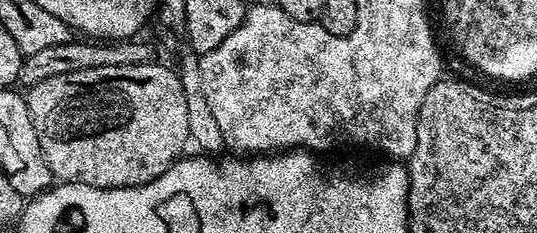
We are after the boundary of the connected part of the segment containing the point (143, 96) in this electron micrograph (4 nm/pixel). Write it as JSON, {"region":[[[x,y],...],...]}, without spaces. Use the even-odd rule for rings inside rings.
{"region":[[[160,63],[150,65],[126,65],[125,67],[93,67],[89,71],[73,71],[69,75],[55,75],[53,79],[45,79],[41,83],[30,86],[26,94],[29,107],[29,119],[33,119],[33,128],[37,131],[37,143],[41,143],[41,151],[45,155],[45,163],[49,163],[52,178],[60,182],[76,181],[98,189],[120,189],[130,185],[144,185],[157,179],[172,165],[184,156],[183,149],[189,145],[188,108],[181,79],[174,68],[166,69]]]}

